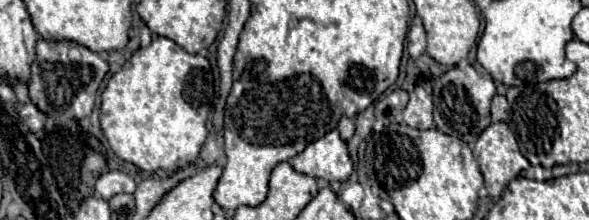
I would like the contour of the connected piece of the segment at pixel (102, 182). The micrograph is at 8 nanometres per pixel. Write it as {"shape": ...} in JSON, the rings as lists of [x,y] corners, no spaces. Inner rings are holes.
{"shape":[[[110,170],[96,180],[96,194],[104,200],[110,200],[112,196],[122,194],[122,192],[132,194],[134,190],[136,190],[134,178],[128,176],[126,172],[120,172],[120,170]]]}

